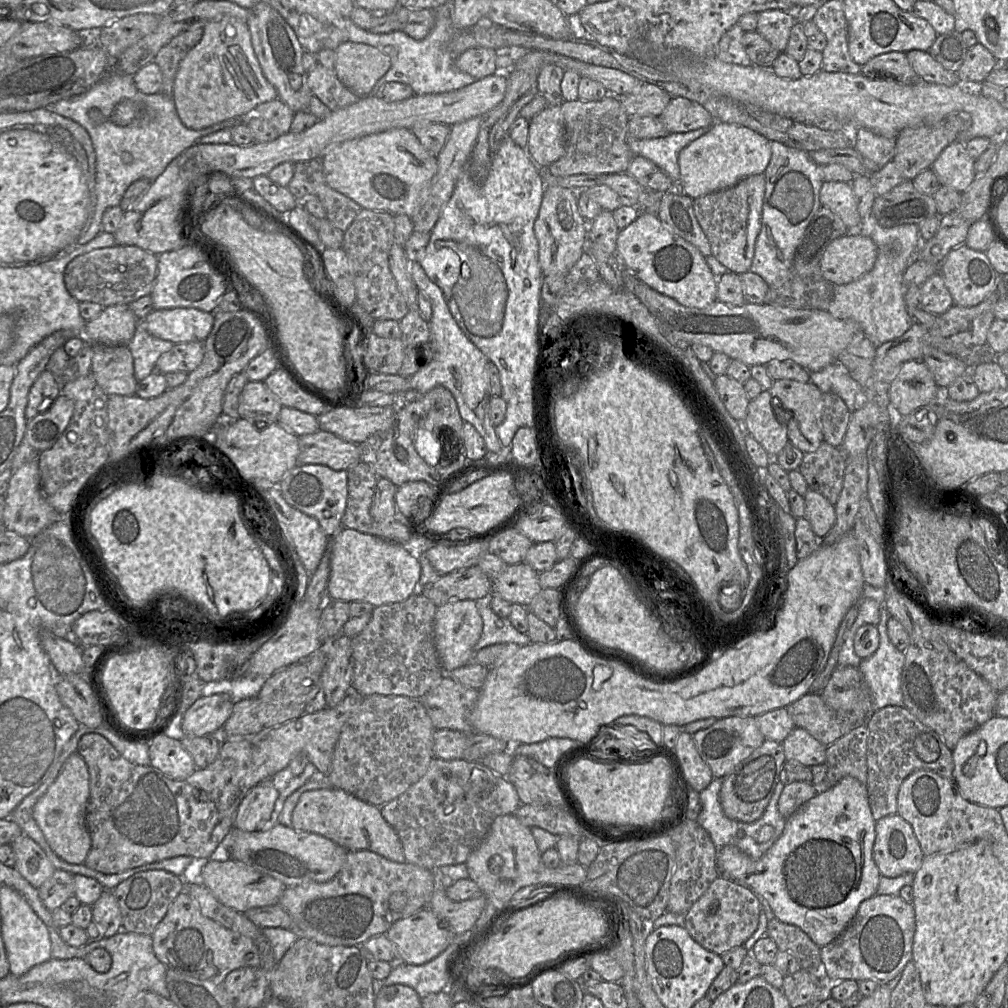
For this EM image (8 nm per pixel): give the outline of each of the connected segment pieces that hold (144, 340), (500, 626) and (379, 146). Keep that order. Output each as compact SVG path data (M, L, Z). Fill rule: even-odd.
M139 320L133 338L127 344L133 356L134 376L139 382L154 371L158 358L169 351L174 343L160 339L146 329L146 322Z
M489 598L474 601L483 621L482 634L474 646L474 651L500 643L516 643L519 646L531 643L528 635L517 631L508 618L501 618L494 613Z
M393 128L344 141L322 157L323 174L334 190L354 200L362 208L385 211L392 215L416 214L429 194L429 185L437 170L437 156L432 155L407 128Z

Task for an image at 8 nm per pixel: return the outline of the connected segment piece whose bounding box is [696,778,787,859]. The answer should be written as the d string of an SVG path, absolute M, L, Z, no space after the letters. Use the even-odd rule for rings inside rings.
M714 778L700 792L702 808L696 821L708 832L717 852L726 845L735 845L752 859L759 859L779 839L784 831L787 819L780 814L778 801L785 785L779 781L763 815L755 822L745 823L732 820L725 815L720 803L722 782L723 778Z

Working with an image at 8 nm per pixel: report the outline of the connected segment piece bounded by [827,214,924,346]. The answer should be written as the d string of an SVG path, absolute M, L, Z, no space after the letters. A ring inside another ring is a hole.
M872 214L870 216L863 217L861 219L861 223L860 223L859 227L855 231L849 231L849 232L856 232L856 233L859 233L860 235L871 238L873 240L873 242L878 247L878 254L877 254L876 261L875 261L874 266L873 266L871 271L869 271L868 273L864 274L863 276L861 276L857 280L850 282L848 284L834 285L834 298L833 298L829 308L827 309L827 311L833 317L835 317L837 319L842 319L842 320L843 319L852 319L852 320L854 320L856 323L858 323L861 330L864 332L865 336L872 343L874 343L876 346L878 346L878 345L881 345L885 342L888 342L888 341L891 341L891 340L894 340L896 338L901 337L914 324L911 317L908 314L907 305L906 305L905 299L904 299L905 293L906 293L908 287L906 287L904 284L903 275L904 275L904 271L906 270L906 268L914 260L917 260L916 259L917 250L920 247L921 242L923 242L924 240L923 239L921 240L921 235L920 235L918 225L916 225L916 224L902 224L902 225L893 226L893 227L883 227L883 226L878 224L877 220L872 216Z

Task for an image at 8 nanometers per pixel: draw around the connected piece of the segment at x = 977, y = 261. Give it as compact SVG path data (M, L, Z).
M966 244L952 249L939 266L939 273L955 305L973 307L983 302L995 289L999 278L985 252L969 248Z

